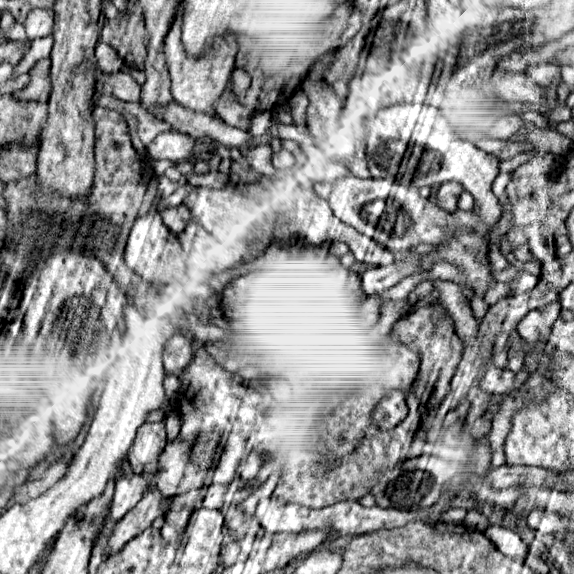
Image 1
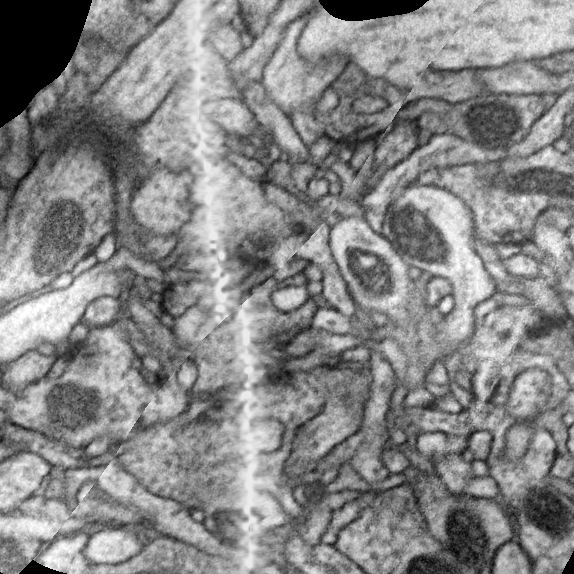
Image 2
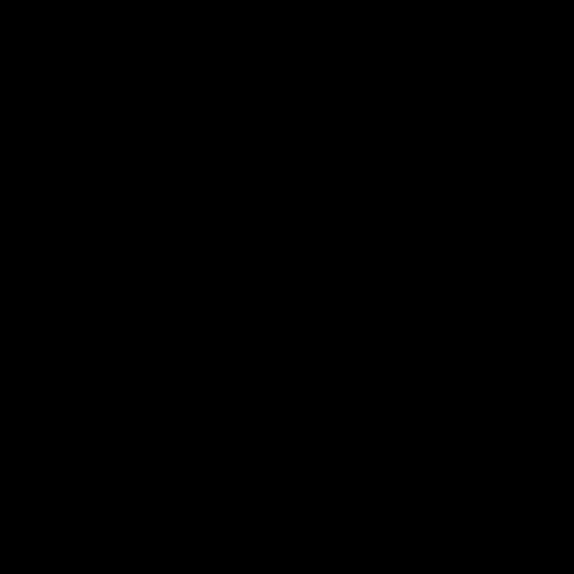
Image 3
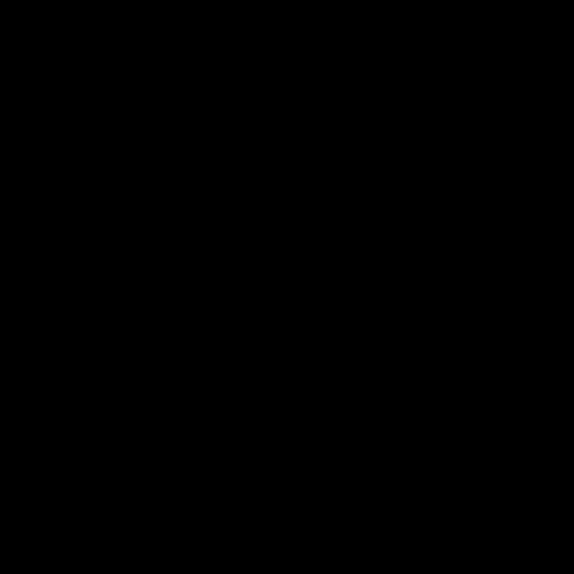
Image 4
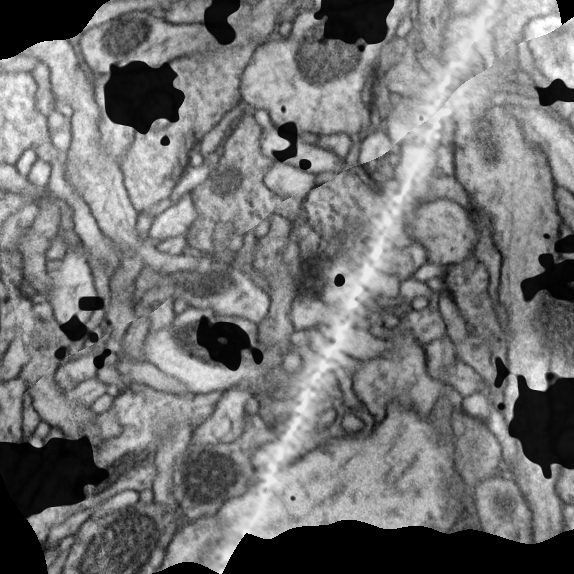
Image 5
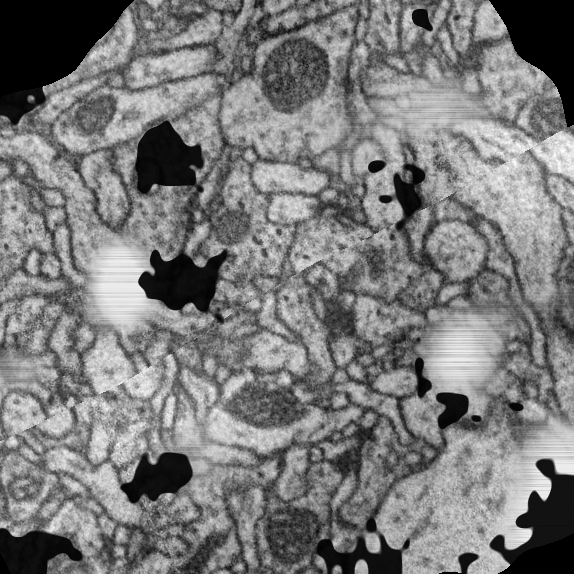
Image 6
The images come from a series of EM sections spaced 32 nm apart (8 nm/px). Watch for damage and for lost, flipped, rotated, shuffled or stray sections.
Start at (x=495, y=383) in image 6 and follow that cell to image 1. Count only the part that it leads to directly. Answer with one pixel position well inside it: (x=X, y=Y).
(x=121, y=85)

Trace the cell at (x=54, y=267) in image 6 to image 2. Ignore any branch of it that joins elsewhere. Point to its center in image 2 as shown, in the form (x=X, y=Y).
(x=397, y=464)

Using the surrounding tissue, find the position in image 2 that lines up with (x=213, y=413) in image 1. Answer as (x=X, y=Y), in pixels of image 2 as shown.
(x=99, y=379)

